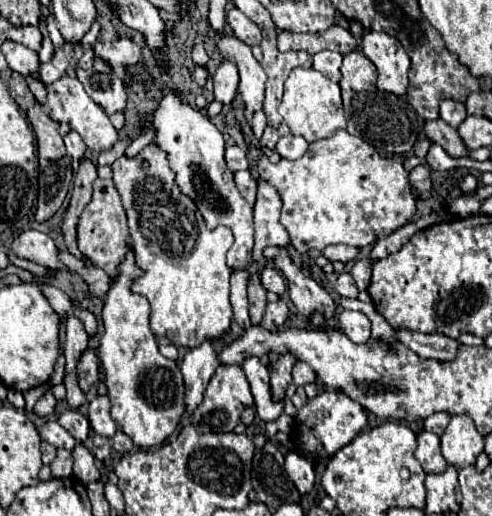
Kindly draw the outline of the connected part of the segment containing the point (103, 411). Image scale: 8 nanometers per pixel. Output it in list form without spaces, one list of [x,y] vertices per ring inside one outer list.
[[[101,395],[89,403],[89,415],[87,415],[93,431],[99,435],[105,435],[105,437],[113,437],[117,431],[117,423],[111,419],[109,409],[111,409],[109,397]]]

